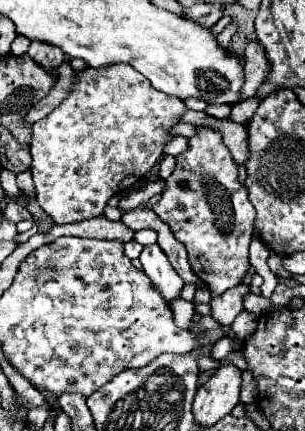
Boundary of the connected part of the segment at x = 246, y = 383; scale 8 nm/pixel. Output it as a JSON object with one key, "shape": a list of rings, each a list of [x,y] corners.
{"shape":[[[242,371],[240,401],[242,401],[242,403],[252,403],[254,399],[256,399],[256,379],[254,379],[248,371]]]}

